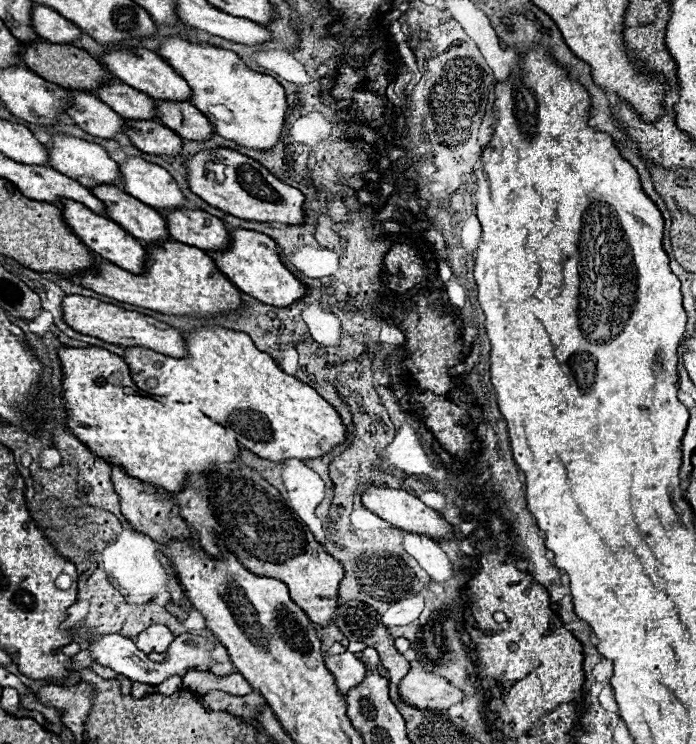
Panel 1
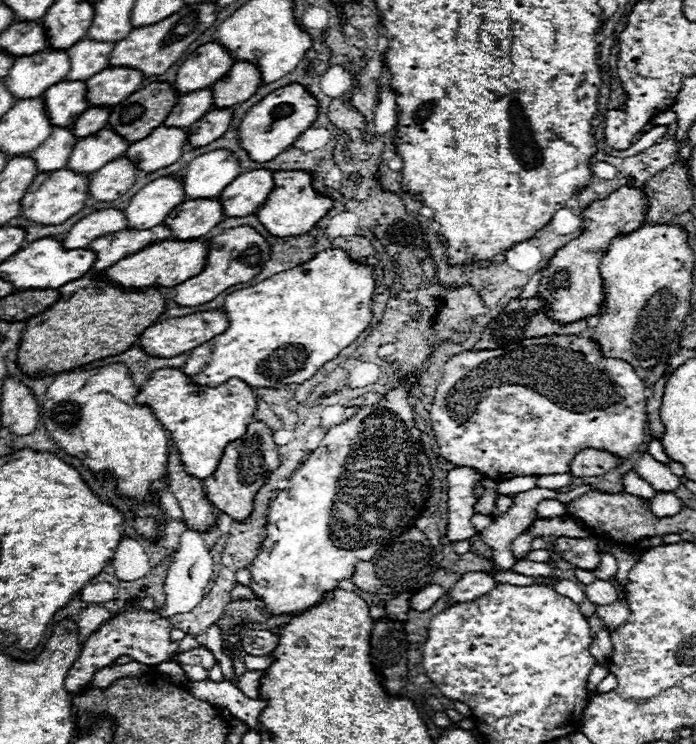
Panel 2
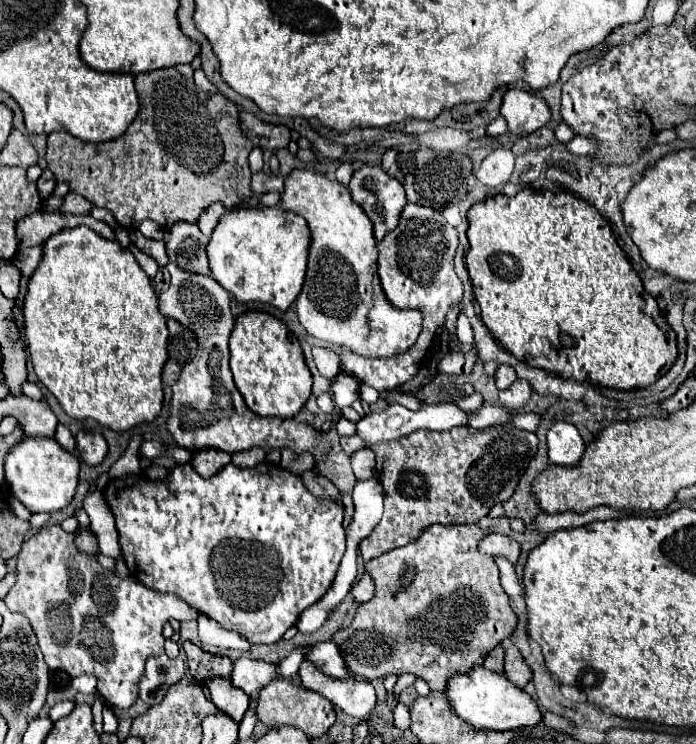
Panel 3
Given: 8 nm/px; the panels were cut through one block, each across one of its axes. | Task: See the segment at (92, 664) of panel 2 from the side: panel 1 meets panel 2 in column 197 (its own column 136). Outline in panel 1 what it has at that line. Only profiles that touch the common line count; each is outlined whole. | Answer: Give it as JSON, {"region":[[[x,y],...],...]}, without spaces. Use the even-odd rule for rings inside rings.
{"region":[[[156,624],[142,632],[142,642],[136,642],[136,646],[146,654],[166,652],[168,646],[172,644],[172,640],[174,640],[174,634],[164,624]]]}

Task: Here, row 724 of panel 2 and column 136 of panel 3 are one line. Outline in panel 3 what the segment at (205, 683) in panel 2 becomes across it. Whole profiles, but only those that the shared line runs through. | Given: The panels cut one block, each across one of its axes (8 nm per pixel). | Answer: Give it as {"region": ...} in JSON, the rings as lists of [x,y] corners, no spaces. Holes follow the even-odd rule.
{"region":[[[130,244],[130,252],[136,256],[136,260],[138,260],[138,264],[140,264],[140,268],[150,276],[150,278],[154,278],[154,274],[158,272],[158,264],[156,264],[156,260],[154,258],[150,258],[148,254],[144,254],[142,250],[138,250],[134,244]]]}

